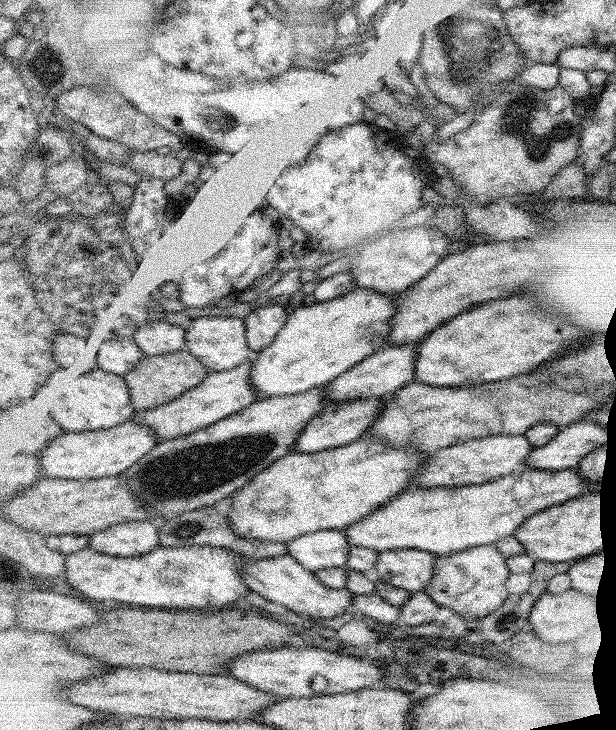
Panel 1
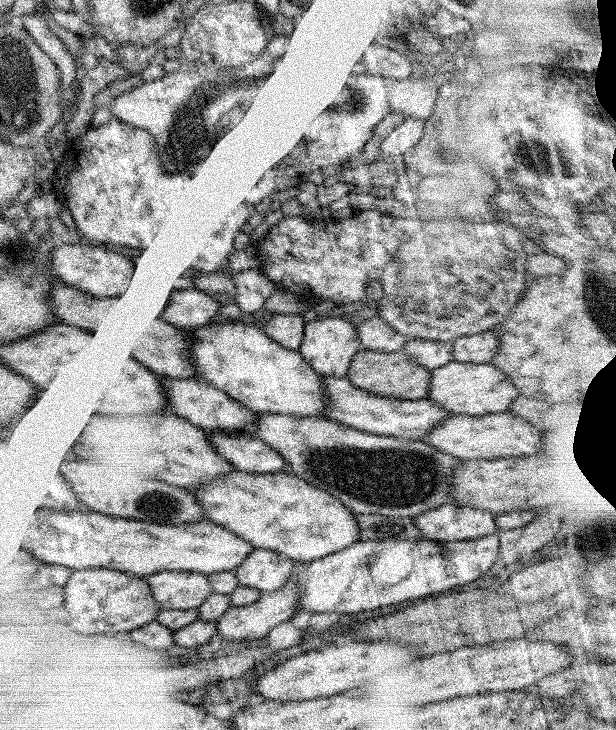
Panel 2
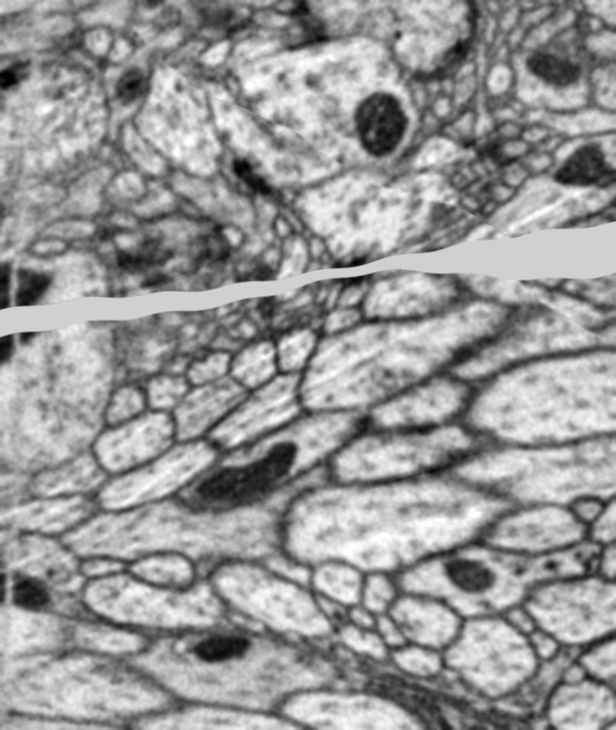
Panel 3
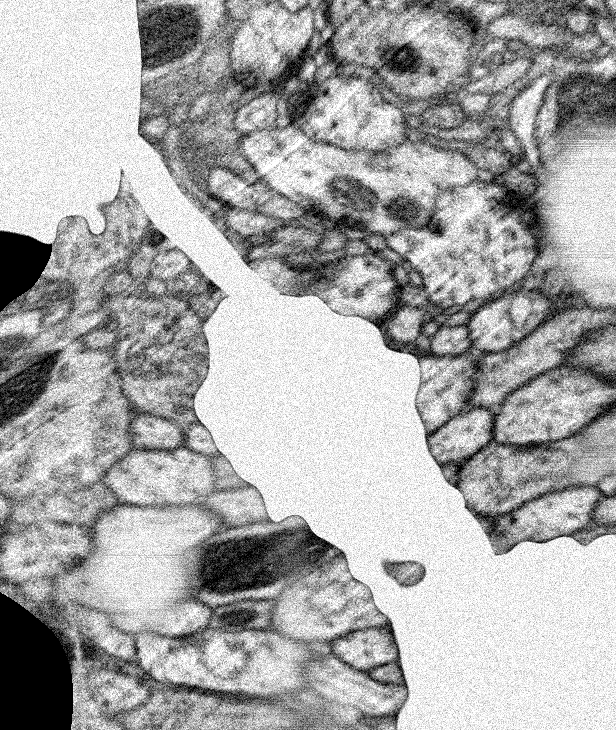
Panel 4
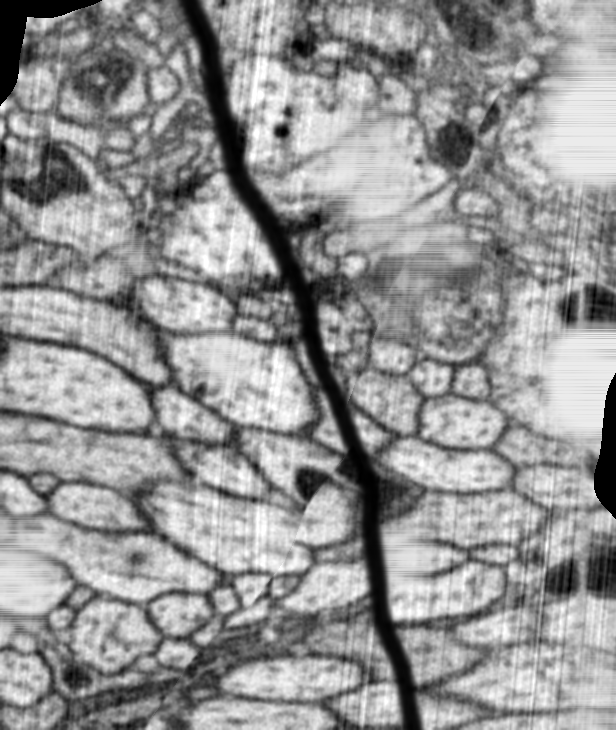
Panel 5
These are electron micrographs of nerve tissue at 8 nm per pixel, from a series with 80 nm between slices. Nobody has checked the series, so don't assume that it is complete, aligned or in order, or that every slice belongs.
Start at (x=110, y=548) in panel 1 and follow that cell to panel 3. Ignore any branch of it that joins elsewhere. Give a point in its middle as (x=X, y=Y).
(x=167, y=570)

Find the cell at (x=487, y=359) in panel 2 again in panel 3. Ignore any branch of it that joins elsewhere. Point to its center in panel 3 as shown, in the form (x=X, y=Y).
(x=125, y=404)

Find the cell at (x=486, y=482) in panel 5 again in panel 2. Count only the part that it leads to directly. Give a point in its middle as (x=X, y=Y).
(x=485, y=437)

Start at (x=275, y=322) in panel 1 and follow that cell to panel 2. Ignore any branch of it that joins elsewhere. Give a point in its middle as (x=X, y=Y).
(x=287, y=330)

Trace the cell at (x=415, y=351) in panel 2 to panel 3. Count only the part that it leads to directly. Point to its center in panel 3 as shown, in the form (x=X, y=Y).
(x=164, y=392)

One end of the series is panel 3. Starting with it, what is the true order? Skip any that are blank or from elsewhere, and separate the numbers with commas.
3, 5, 1, 4, 2

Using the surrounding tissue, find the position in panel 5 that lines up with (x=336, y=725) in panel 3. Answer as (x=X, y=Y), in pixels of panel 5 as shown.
(x=286, y=691)

